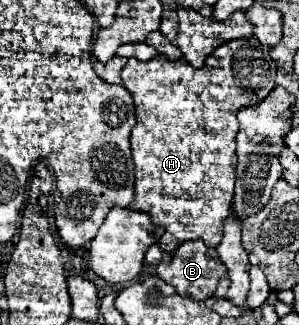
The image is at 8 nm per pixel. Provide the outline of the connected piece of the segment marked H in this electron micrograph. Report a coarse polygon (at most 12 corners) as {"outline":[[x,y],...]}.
{"outline":[[256,37],[202,69],[128,59],[132,211],[172,253],[232,213],[236,113],[276,87]]}

